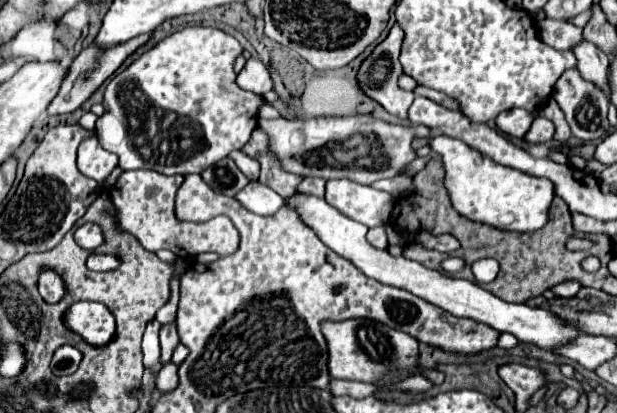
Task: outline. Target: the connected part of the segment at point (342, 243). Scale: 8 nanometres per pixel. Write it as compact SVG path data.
M295 192L293 196L287 198L287 206L301 216L301 220L319 236L319 240L325 246L329 246L333 252L337 252L339 256L353 262L353 266L357 266L365 276L375 278L375 280L379 280L383 284L389 284L389 286L403 288L411 294L443 308L445 312L449 312L453 316L473 318L477 322L483 322L483 324L499 330L499 332L509 332L521 342L533 342L539 348L547 348L547 350L571 344L573 340L577 340L577 336L583 334L573 322L567 322L567 320L555 316L553 312L549 312L545 308L531 308L527 304L503 302L497 296L493 296L491 292L487 292L485 288L481 288L479 284L473 284L473 282L463 280L463 278L447 276L443 272L431 270L431 268L427 268L419 262L407 260L403 256L393 256L393 254L389 254L389 250L373 248L365 240L367 226L363 226L363 224L347 218L345 214L341 214L337 208L329 206L325 202L325 198Z

